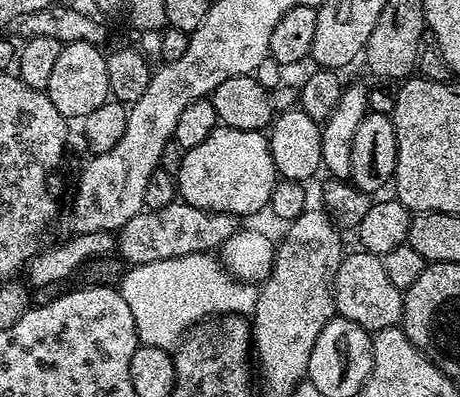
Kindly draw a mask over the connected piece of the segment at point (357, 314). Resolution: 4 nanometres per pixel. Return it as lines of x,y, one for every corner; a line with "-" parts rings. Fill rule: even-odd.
349,252
341,259
338,275
334,275
334,303
337,314
369,331
399,326
404,316
404,295
386,275
383,256
355,252

